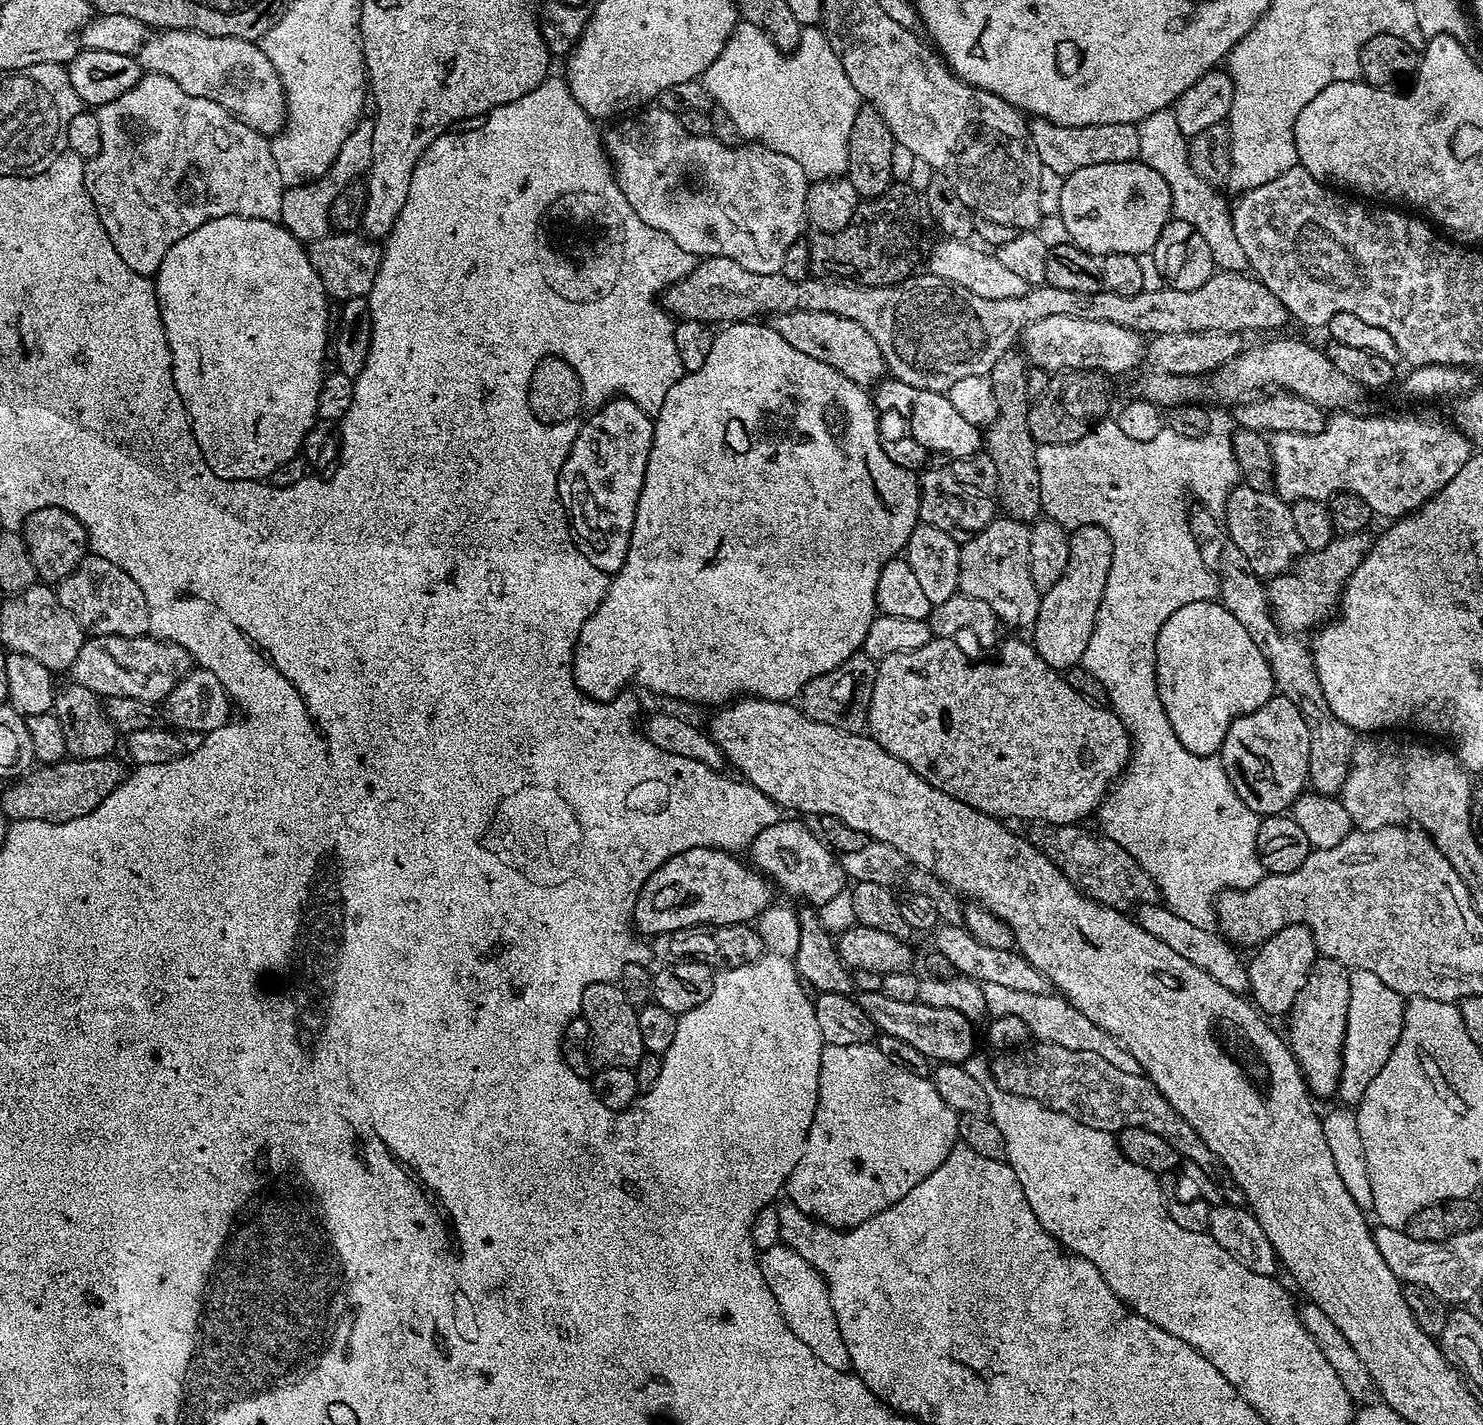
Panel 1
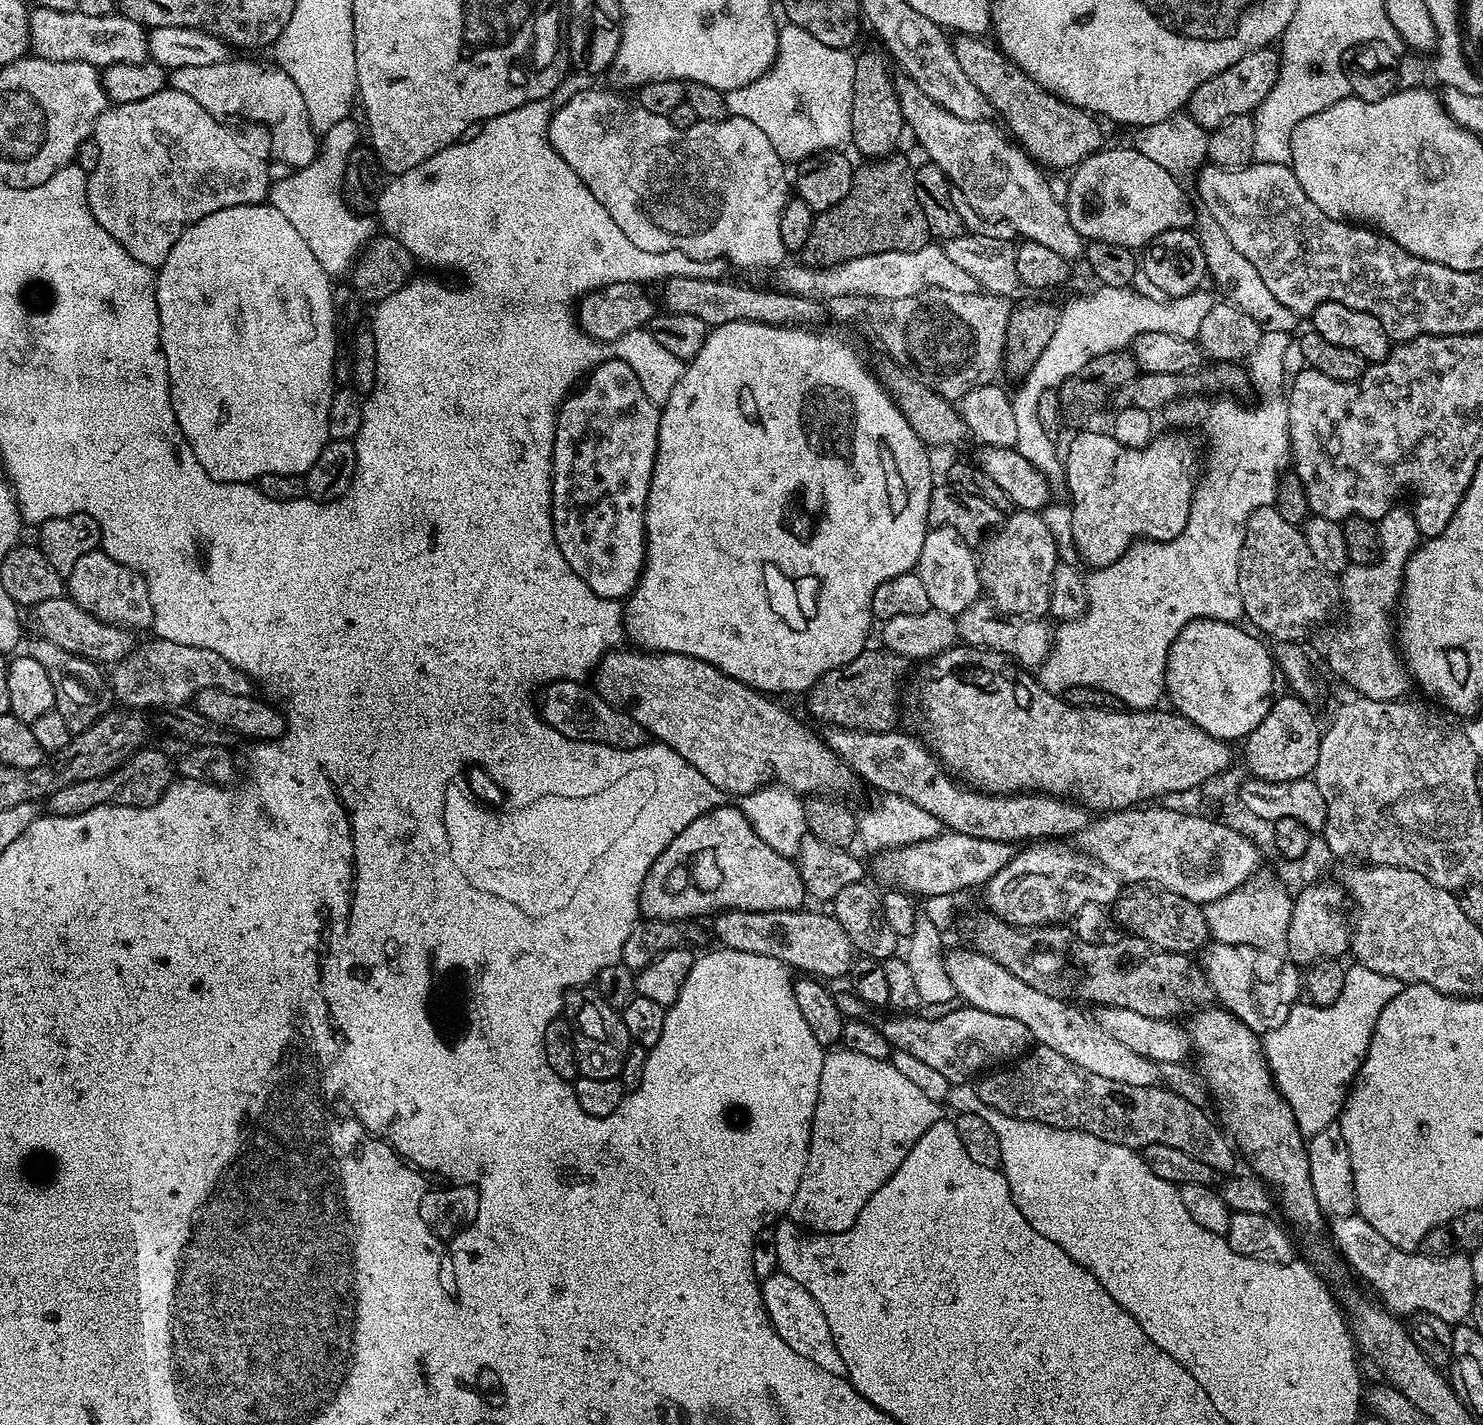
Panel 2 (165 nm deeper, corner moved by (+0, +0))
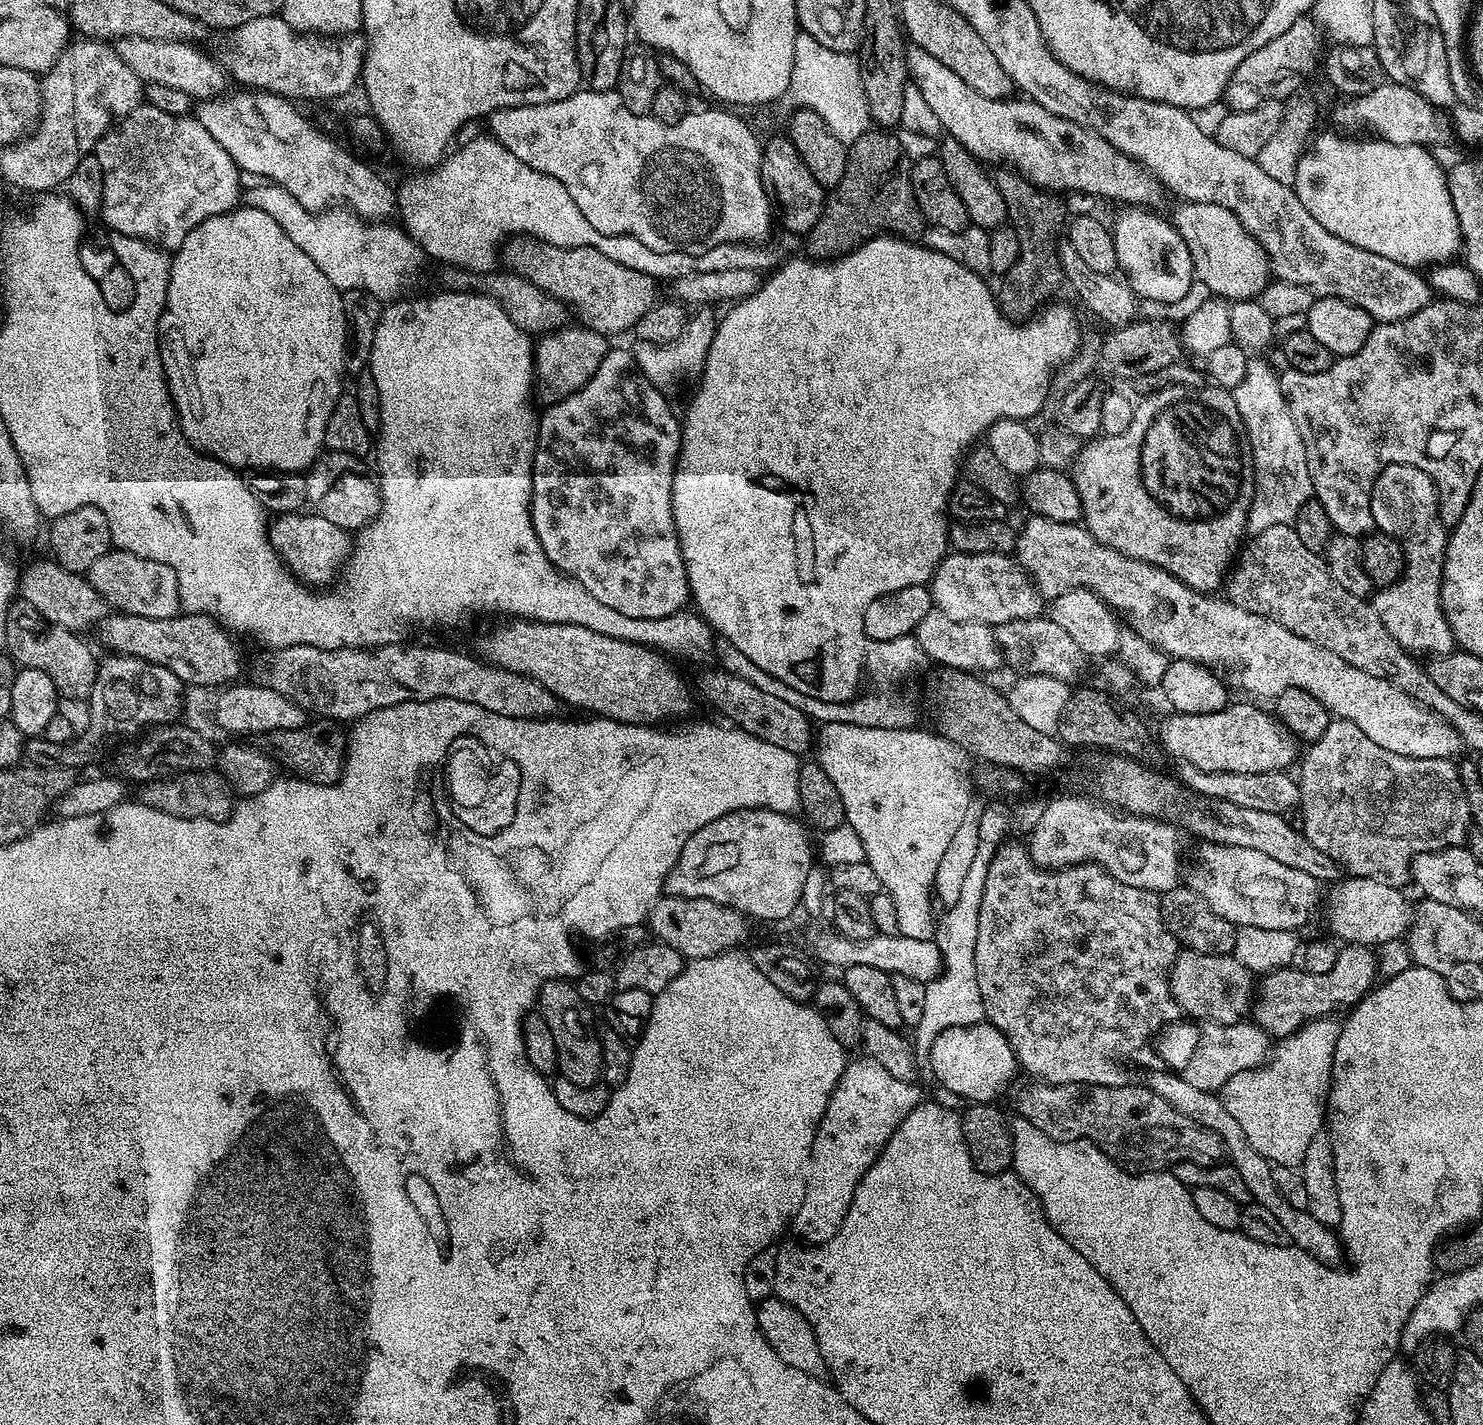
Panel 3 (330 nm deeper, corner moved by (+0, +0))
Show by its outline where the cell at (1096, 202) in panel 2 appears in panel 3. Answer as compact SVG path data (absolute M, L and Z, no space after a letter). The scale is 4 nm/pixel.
M1186 200L1177 203L1177 208L1170 213L1174 230L1182 234L1182 242L1186 242L1186 250L1190 250L1192 271L1199 279L1210 286L1213 297L1220 297L1227 302L1251 300L1259 297L1260 293L1270 283L1268 256L1262 246L1238 222L1238 218L1226 206L1214 206L1214 202L1194 202Z

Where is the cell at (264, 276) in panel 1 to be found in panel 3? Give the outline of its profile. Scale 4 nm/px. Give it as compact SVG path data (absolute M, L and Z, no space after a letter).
M237 206L231 212L206 218L206 222L194 226L194 230L186 234L186 242L182 242L182 246L171 257L166 302L160 319L160 357L164 377L168 379L168 389L176 407L176 419L180 422L184 437L198 451L220 460L229 468L272 468L276 472L303 473L312 467L324 448L326 422L330 422L330 410L334 410L334 402L338 402L342 391L340 383L344 380L349 344L344 297L340 289L332 285L330 278L326 278L326 274L322 274L322 270L318 270L310 258L306 258L306 254L286 236L282 226L270 214L262 214L262 210Z

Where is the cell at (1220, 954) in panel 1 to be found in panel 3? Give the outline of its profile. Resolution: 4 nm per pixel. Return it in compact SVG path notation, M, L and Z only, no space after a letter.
M1349 944L1341 947L1338 962L1334 962L1333 968L1326 970L1326 974L1310 974L1300 966L1279 968L1276 972L1267 973L1261 979L1264 980L1261 984L1259 981L1258 999L1255 1001L1250 1016L1262 1031L1268 1033L1269 1037L1283 1038L1289 1036L1291 1032L1298 1031L1303 1024L1331 1017L1336 1014L1332 1012L1338 1011L1339 1008L1347 1009L1349 1006L1355 1006L1363 996L1367 996L1372 991L1377 983L1376 976L1378 977L1377 953L1363 944Z

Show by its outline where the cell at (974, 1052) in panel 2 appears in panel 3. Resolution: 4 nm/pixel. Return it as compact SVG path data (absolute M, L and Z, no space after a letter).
M981 1022L970 1026L954 1026L950 1030L942 1030L938 1038L934 1038L934 1046L930 1050L926 1061L927 1067L932 1067L936 1080L948 1092L968 1100L972 1104L991 1104L999 1101L999 1096L1008 1088L1008 1083L1018 1073L1016 1055L1010 1046L1010 1042L992 1024Z

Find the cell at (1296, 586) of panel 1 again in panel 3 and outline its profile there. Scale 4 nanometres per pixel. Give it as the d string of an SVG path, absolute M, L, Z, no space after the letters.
M1387 464L1378 474L1372 487L1372 513L1376 525L1382 526L1382 530L1387 536L1393 536L1404 551L1404 573L1393 584L1379 589L1371 597L1372 609L1378 614L1378 618L1382 618L1382 622L1386 626L1386 630L1390 630L1394 642L1401 644L1404 651L1409 654L1425 652L1425 657L1431 658L1457 651L1458 645L1450 630L1450 622L1446 622L1446 614L1442 610L1442 598L1440 597L1449 529L1444 527L1440 517L1435 482L1430 478L1430 474L1426 474L1413 464Z

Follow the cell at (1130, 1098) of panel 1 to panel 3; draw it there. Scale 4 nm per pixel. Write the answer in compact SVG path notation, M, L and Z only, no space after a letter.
M1043 1082L1033 1083L1033 1088L1028 1088L1024 1092L1024 1097L1020 1100L1019 1115L1025 1120L1029 1120L1038 1130L1042 1130L1042 1134L1046 1134L1055 1140L1091 1140L1092 1143L1099 1146L1109 1158L1116 1161L1117 1164L1125 1166L1130 1170L1141 1171L1163 1171L1171 1169L1173 1164L1178 1162L1194 1162L1202 1166L1211 1166L1212 1164L1221 1163L1225 1159L1224 1143L1218 1138L1218 1134L1214 1134L1214 1130L1204 1128L1197 1120L1186 1118L1186 1114L1178 1114L1178 1110L1174 1110L1174 1106L1170 1106L1170 1102L1166 1102L1162 1098L1158 1098L1158 1094L1154 1094L1147 1086L1140 1088L1132 1088L1131 1083L1122 1086L1098 1086L1097 1084L1045 1084Z

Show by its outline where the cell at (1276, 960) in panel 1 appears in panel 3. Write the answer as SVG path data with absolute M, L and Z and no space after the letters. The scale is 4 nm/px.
M1348 876L1331 885L1332 893L1327 893L1328 928L1337 941L1365 946L1379 946L1391 940L1401 939L1412 927L1414 915L1413 905L1401 889L1386 886L1386 882L1378 882L1374 878Z

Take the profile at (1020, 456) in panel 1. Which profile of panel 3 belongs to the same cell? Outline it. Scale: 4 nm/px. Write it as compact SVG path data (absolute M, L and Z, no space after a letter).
M1008 166L997 167L994 179L1002 198L1006 198L1008 224L1018 234L1018 258L1008 272L1003 273L998 288L998 303L1004 314L1017 322L1031 317L1053 299L1060 284L1065 283L1056 231L1065 223L1064 204L1059 195L1031 184L1025 176Z

